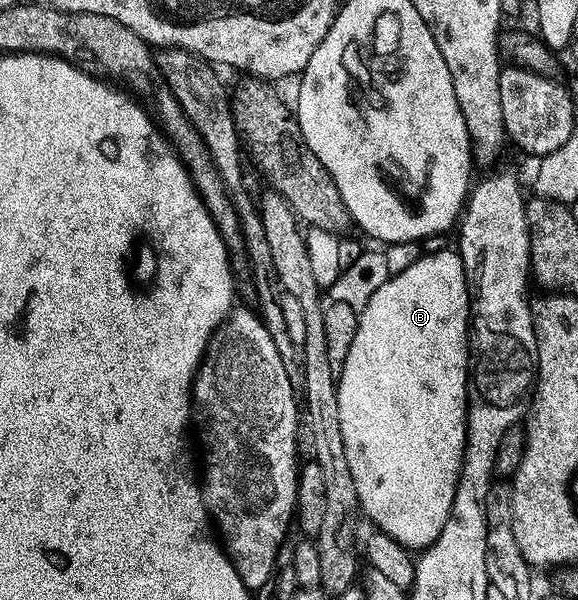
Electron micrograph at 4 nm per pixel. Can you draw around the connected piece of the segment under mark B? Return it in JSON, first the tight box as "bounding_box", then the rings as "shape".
{"bounding_box":[337,250,472,549],"shape":[[[457,250],[450,251],[434,251],[431,255],[426,255],[423,259],[418,259],[415,263],[410,263],[402,272],[391,274],[390,279],[384,285],[380,285],[380,289],[376,289],[376,294],[372,296],[372,301],[368,301],[368,305],[361,311],[358,317],[358,328],[356,329],[356,337],[352,337],[352,349],[348,349],[348,357],[344,361],[344,369],[342,374],[337,376],[338,381],[338,400],[340,401],[340,433],[344,433],[344,449],[348,453],[348,465],[352,468],[352,477],[356,481],[356,493],[362,502],[362,510],[365,518],[370,518],[377,530],[383,531],[388,537],[392,537],[396,541],[400,541],[408,549],[425,549],[437,542],[440,533],[444,529],[444,525],[450,519],[450,510],[454,504],[454,494],[458,485],[458,474],[462,468],[462,454],[466,448],[466,422],[467,422],[467,404],[468,404],[468,372],[472,367],[471,358],[471,340],[468,336],[471,334],[471,297],[469,289],[466,287],[464,265],[458,256]]]}

